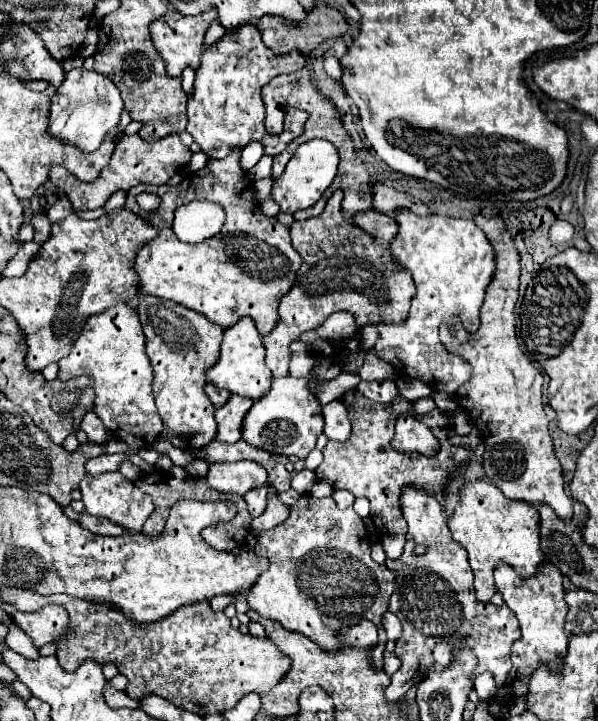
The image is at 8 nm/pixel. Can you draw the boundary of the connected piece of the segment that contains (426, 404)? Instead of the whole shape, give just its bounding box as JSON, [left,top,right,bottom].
[412,397,437,416]

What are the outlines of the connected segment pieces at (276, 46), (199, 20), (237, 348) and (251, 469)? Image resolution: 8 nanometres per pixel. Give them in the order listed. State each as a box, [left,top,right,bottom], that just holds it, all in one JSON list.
[[255,2,347,54],[151,10,215,76],[207,318,271,400],[205,460,267,496]]

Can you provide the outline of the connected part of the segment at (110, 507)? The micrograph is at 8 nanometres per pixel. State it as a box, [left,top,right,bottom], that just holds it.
[79,470,153,532]

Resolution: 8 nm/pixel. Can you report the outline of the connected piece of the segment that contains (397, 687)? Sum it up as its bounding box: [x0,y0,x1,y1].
[385,488,521,700]

